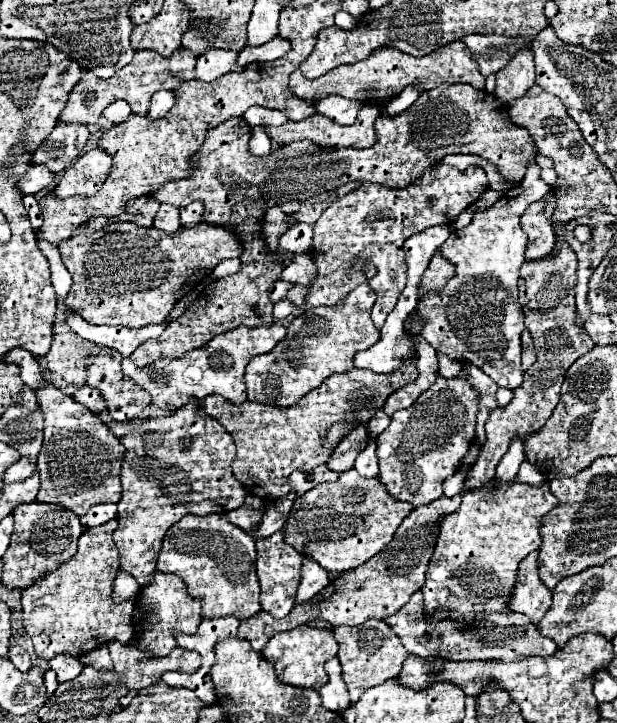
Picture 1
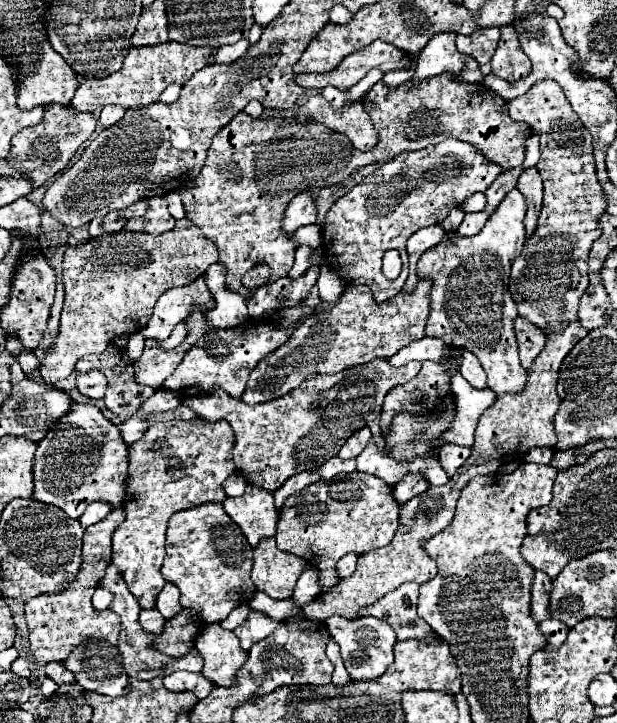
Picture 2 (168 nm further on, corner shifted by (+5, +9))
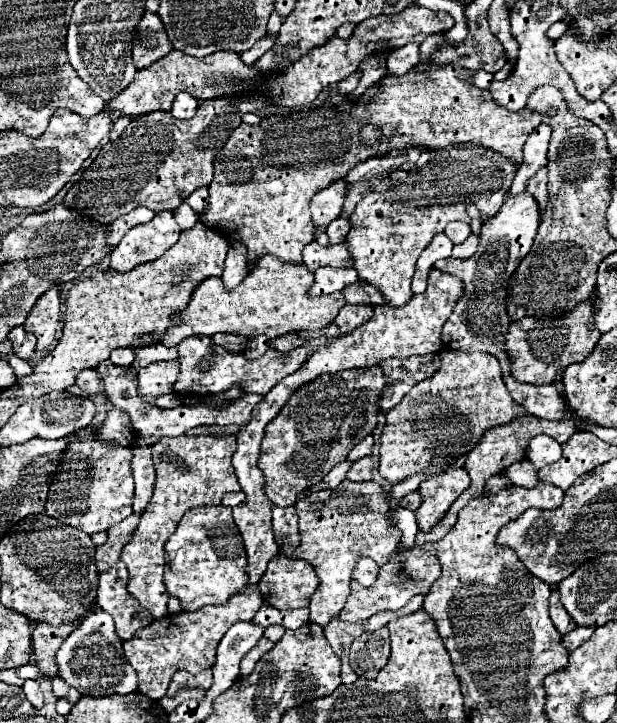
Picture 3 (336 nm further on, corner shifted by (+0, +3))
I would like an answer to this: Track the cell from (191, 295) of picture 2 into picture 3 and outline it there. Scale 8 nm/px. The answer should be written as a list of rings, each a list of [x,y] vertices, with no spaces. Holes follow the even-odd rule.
[[[264,255],[256,259],[246,279],[234,287],[226,289],[220,277],[204,279],[194,291],[188,307],[180,313],[181,322],[172,325],[162,339],[162,345],[176,347],[182,339],[193,335],[214,335],[214,333],[234,333],[248,339],[266,335],[276,339],[292,331],[322,329],[334,321],[338,311],[346,305],[342,293],[310,297],[308,291],[314,283],[314,275],[304,263],[284,263],[274,255]]]

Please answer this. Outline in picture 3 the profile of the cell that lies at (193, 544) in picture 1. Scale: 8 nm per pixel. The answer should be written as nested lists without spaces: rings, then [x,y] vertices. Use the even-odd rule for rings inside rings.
[[[192,507],[180,519],[176,531],[166,541],[164,585],[168,595],[180,601],[182,611],[204,605],[222,605],[230,595],[246,587],[246,551],[230,507]]]

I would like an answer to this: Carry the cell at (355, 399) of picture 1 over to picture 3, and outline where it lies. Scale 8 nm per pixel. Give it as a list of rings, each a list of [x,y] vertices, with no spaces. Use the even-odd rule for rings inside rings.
[[[378,365],[368,369],[350,369],[334,375],[320,375],[300,389],[296,389],[286,405],[282,407],[280,415],[276,415],[268,425],[266,433],[260,445],[260,459],[258,469],[266,477],[266,495],[274,505],[290,507],[294,501],[306,493],[306,489],[318,485],[324,475],[330,473],[330,469],[338,463],[342,463],[350,449],[360,443],[366,435],[370,435],[376,429],[376,417],[378,417],[378,397],[382,389],[386,387],[386,377],[382,375],[382,369]]]

